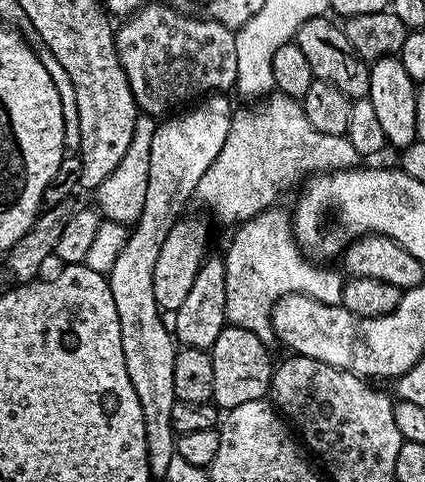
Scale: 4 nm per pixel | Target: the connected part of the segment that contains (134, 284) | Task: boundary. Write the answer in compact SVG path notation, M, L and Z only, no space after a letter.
M213 93L200 100L194 107L181 115L174 114L162 120L152 130L149 147L149 169L147 170L145 197L142 199L141 213L135 220L126 242L115 258L111 270L107 273L110 293L113 295L113 303L116 306L117 317L121 326L121 347L125 354L126 372L129 375L130 384L135 389L137 399L144 419L148 459L152 463L166 463L175 459L175 424L172 421L173 405L177 402L176 390L173 386L174 370L176 364L177 345L170 331L162 319L163 313L156 303L153 292L153 269L156 268L157 259L160 257L161 247L165 237L175 227L187 201L195 195L195 189L200 183L205 170L216 160L216 157L224 148L225 140L231 128L233 106L221 93Z

